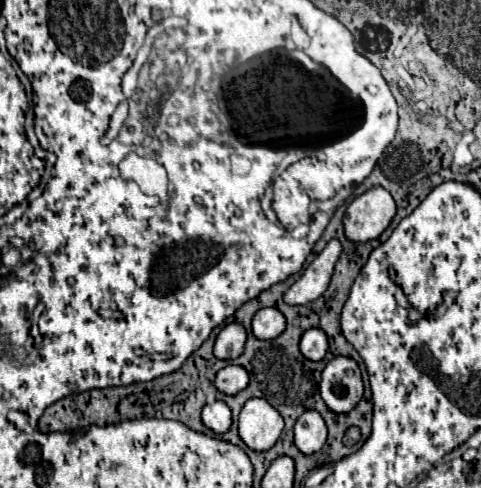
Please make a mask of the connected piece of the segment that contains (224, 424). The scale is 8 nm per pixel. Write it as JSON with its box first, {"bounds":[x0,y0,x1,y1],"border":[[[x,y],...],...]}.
{"bounds":[202,401,232,433],"border":[[[214,401],[204,405],[202,409],[202,421],[206,427],[210,427],[216,433],[226,433],[232,423],[232,413],[224,401]]]}

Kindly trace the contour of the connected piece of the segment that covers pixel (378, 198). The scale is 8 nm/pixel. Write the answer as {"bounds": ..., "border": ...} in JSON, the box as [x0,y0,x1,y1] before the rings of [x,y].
{"bounds":[344,187,396,243],"border":[[[372,187],[356,197],[344,217],[346,237],[354,243],[376,239],[396,215],[396,203],[384,187]]]}

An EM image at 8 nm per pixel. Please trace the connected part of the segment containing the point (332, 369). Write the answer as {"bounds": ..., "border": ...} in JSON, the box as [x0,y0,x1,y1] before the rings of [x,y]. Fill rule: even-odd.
{"bounds":[320,357,364,413],"border":[[[334,357],[322,371],[320,395],[330,411],[348,413],[362,399],[364,383],[360,367],[352,357]]]}

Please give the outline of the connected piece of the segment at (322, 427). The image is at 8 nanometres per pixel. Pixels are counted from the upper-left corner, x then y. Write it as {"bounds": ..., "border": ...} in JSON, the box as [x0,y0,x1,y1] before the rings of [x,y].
{"bounds":[294,409,328,453],"border":[[[308,409],[308,413],[302,413],[294,425],[294,443],[304,453],[316,453],[324,447],[328,437],[328,429],[320,413],[316,409]]]}

